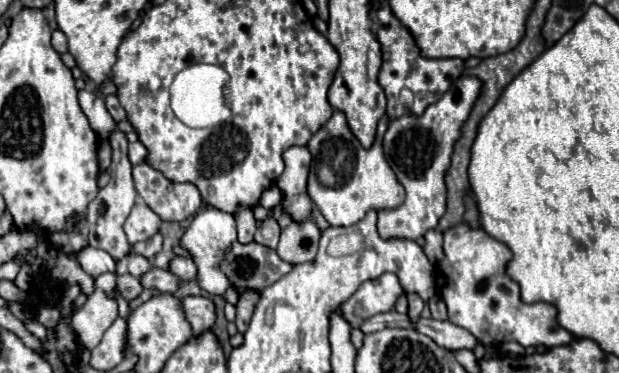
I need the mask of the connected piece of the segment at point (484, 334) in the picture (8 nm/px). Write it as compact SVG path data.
M464 222L448 228L444 232L444 264L440 264L440 294L448 306L448 320L452 324L458 324L462 328L468 328L482 344L502 344L508 340L514 340L522 346L562 346L572 340L572 334L566 332L556 322L556 308L544 302L536 304L524 304L520 300L520 286L506 276L506 264L512 258L512 252L492 236L488 236L484 230L472 230Z

